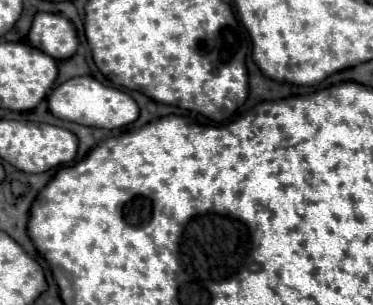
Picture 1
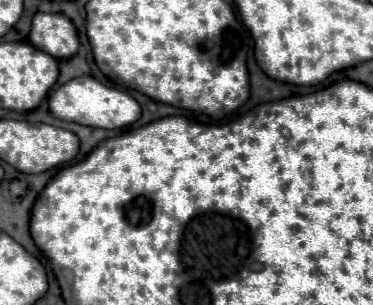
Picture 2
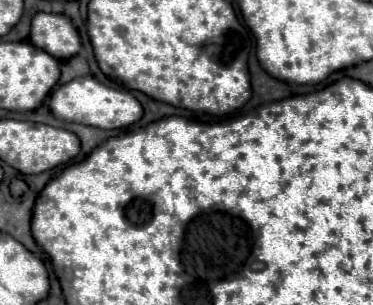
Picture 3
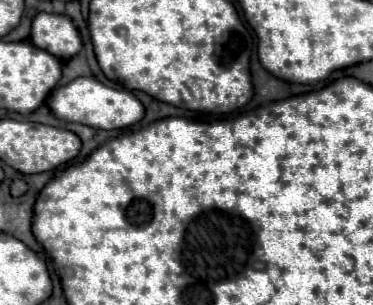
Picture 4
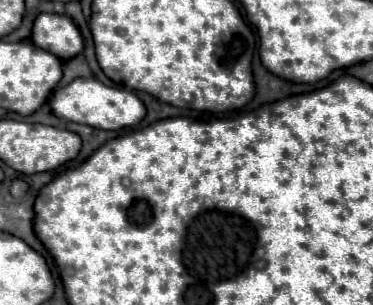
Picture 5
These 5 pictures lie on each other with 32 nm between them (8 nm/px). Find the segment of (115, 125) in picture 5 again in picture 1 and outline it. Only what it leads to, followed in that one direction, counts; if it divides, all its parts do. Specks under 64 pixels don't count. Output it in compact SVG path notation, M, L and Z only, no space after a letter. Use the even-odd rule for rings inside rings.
M78 76L78 78L72 78L72 80L56 86L48 96L48 108L60 120L70 120L70 122L76 122L82 126L108 128L108 130L128 126L140 114L140 108L130 94L126 94L118 88L104 86L92 76Z

